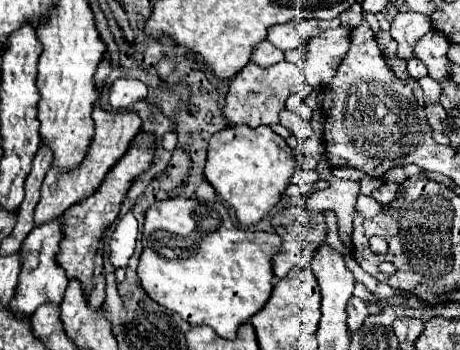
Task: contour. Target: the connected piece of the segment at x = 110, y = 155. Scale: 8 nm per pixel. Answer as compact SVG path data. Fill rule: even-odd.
M95 106L95 110L93 110L93 120L95 120L95 138L93 138L89 156L83 160L83 164L71 172L57 172L57 170L47 172L47 176L43 180L43 188L41 188L41 200L35 208L35 224L37 226L59 218L69 206L91 196L103 184L103 178L113 168L113 164L129 150L133 136L141 128L141 118L137 114L105 112L99 106Z

